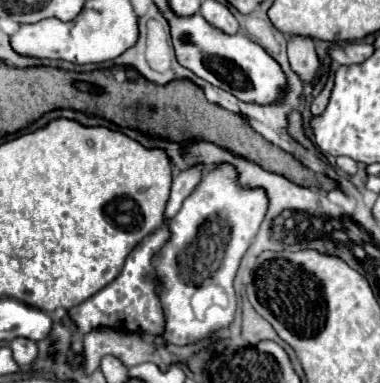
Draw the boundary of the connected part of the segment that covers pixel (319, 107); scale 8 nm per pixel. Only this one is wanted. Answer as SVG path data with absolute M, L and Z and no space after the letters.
M337 64L331 66L331 76L329 76L325 88L321 90L319 96L315 96L315 100L313 100L313 104L311 104L313 116L321 116L321 112L325 112L325 108L327 108L327 104L329 104L329 96L331 96L331 90L333 90L333 70L335 70L335 66L337 66Z

